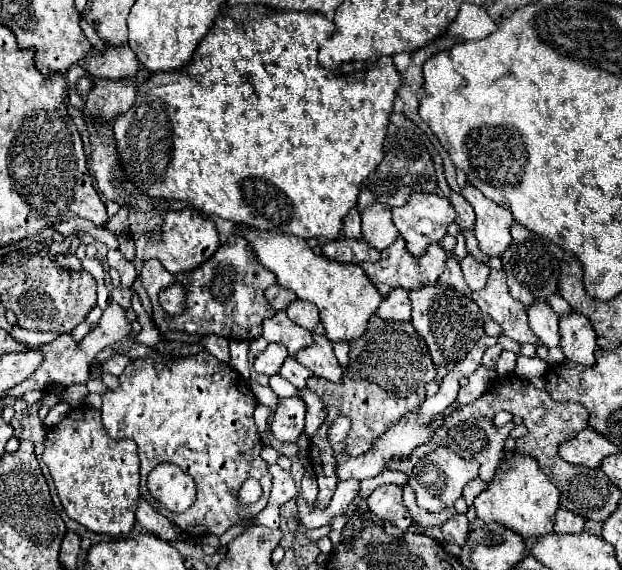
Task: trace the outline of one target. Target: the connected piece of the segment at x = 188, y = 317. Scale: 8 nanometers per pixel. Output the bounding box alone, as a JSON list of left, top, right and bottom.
[141,236,277,340]

